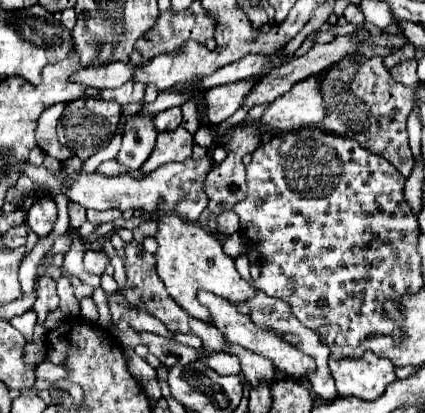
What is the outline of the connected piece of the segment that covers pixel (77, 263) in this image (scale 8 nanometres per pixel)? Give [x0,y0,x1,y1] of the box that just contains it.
[62,234,100,288]

